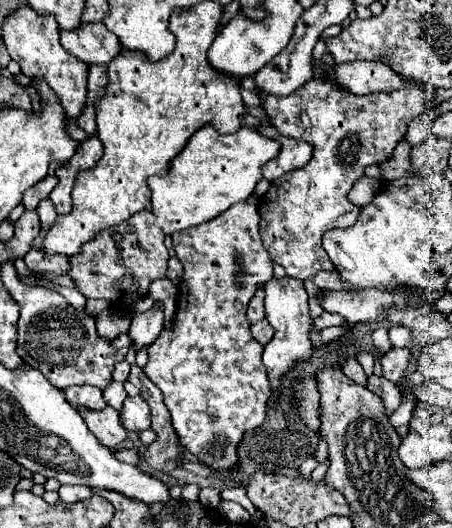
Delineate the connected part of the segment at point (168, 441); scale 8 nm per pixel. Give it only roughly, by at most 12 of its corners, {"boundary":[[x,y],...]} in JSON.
{"boundary":[[132,366],[130,380],[152,410],[156,440],[142,458],[154,472],[174,468],[210,476],[194,456],[178,448],[170,412],[144,370]]}

